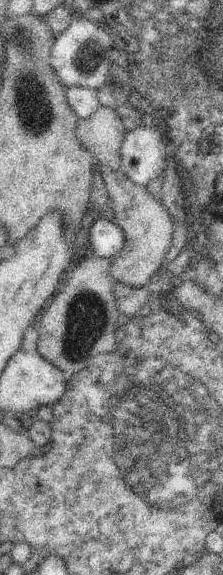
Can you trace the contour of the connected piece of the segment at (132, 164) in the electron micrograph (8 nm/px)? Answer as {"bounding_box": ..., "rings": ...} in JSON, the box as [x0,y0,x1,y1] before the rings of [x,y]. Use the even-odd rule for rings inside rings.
{"bounding_box":[121,125,168,186],"rings":[[[142,125],[136,130],[128,132],[126,140],[121,148],[122,168],[121,171],[126,174],[136,185],[148,186],[154,182],[158,176],[164,174],[166,162],[168,162],[168,144],[164,142],[166,134],[162,125]]]}

